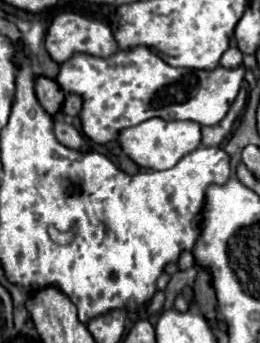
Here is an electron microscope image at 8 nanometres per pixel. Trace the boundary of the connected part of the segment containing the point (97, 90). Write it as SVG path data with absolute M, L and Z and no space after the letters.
M134 47L128 51L120 49L106 59L74 53L60 65L56 83L62 87L62 91L82 97L82 131L90 141L106 145L110 141L118 141L120 131L136 127L152 117L160 117L164 121L180 119L196 121L200 125L216 125L234 103L242 79L242 67L236 71L228 71L224 67L214 71L180 69L164 63L148 47Z

